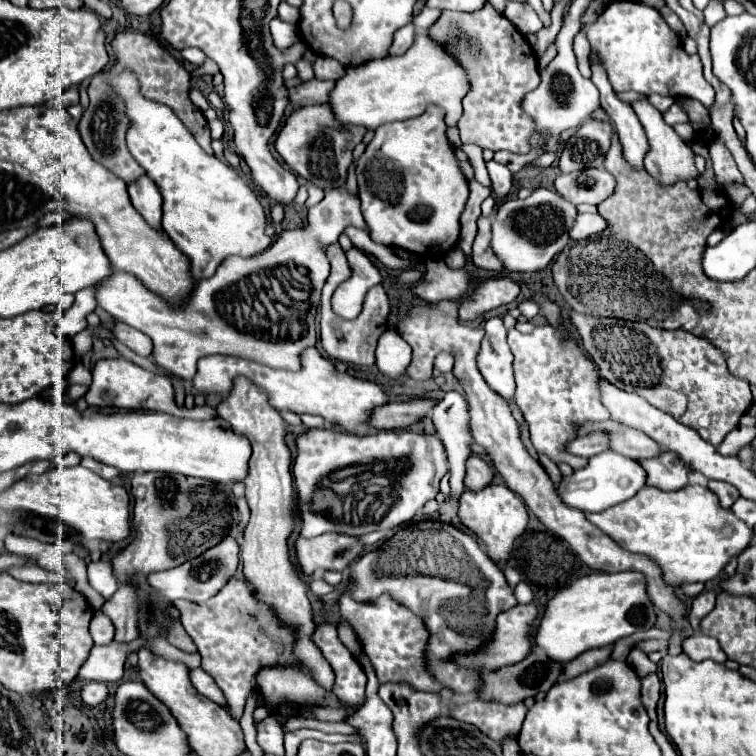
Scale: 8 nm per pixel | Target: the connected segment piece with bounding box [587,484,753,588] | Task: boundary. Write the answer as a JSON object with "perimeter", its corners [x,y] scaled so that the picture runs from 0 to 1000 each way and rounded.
{"perimeter":[[[851,643],[837,659],[832,659],[829,664],[821,664],[811,672],[795,675],[790,680],[776,680],[776,685],[792,698],[798,701],[803,709],[808,709],[824,728],[832,728],[837,733],[851,733],[856,738],[861,738],[864,743],[869,743],[869,749],[877,757],[877,767],[880,772],[898,778],[906,770],[933,770],[933,767],[943,767],[954,759],[954,754],[959,751],[959,746],[975,735],[980,728],[988,725],[996,701],[988,698],[978,685],[972,685],[967,680],[967,675],[956,675],[948,664],[948,656],[930,643],[906,643],[896,651],[880,651],[872,646],[861,646],[861,643]]]}

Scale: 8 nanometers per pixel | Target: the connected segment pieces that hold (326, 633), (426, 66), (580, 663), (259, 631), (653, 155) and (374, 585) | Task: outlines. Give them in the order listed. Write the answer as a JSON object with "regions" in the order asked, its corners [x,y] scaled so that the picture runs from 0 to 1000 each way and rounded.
{"regions":[[[[433,825],[419,828],[414,847],[443,889],[440,918],[446,918],[451,929],[478,931],[483,926],[483,889],[446,844],[446,831]]],[[[552,45],[546,61],[530,71],[530,74],[515,74],[504,79],[488,79],[472,90],[459,90],[456,101],[451,101],[443,108],[443,116],[435,122],[435,140],[440,148],[440,156],[448,161],[448,167],[483,167],[483,172],[496,172],[504,164],[522,161],[522,159],[541,159],[549,153],[557,153],[567,138],[578,138],[589,143],[589,164],[594,169],[602,169],[612,146],[610,146],[610,130],[620,119],[620,108],[615,103],[615,95],[607,85],[586,66],[583,58],[573,56],[565,45]]],[[[790,857],[790,860],[776,860],[774,865],[766,865],[763,870],[758,870],[758,876],[750,876],[745,878],[747,886],[747,897],[761,897],[763,892],[771,892],[792,878],[798,878],[808,865],[808,857]]],[[[306,765],[300,775],[276,796],[255,799],[234,794],[237,817],[247,839],[261,852],[269,870],[266,884],[282,894],[287,907],[295,913],[300,931],[306,931],[306,947],[319,950],[324,926],[337,915],[337,889],[356,878],[393,878],[385,865],[388,839],[369,828],[361,807],[335,794],[335,783],[324,767]]],[[[848,132],[848,135],[840,135],[837,138],[840,143],[840,151],[845,153],[853,175],[856,175],[856,183],[858,183],[858,190],[861,190],[861,198],[858,204],[853,206],[853,225],[874,243],[874,246],[888,246],[893,241],[909,241],[909,238],[922,238],[925,235],[925,228],[919,222],[919,204],[917,198],[911,196],[911,190],[906,190],[888,167],[882,167],[874,156],[874,148],[869,143],[864,143],[856,132]]],[[[554,688],[525,701],[512,717],[499,722],[499,728],[491,728],[467,743],[462,765],[422,794],[430,802],[446,802],[451,786],[462,786],[478,799],[493,796],[504,786],[515,786],[549,815],[557,815],[567,833],[562,854],[567,892],[586,905],[586,910],[618,923],[631,921],[636,889],[589,881],[589,870],[599,862],[636,854],[652,839],[655,815],[684,799],[665,757],[657,754],[657,746],[634,725],[631,714],[604,696],[581,688]]]]}

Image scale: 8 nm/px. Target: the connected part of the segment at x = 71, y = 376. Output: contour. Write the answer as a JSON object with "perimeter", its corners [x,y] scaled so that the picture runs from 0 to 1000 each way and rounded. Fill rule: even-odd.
{"perimeter":[[[101,480],[89,496],[91,508],[107,508],[118,512],[122,505],[120,489],[108,480]]]}

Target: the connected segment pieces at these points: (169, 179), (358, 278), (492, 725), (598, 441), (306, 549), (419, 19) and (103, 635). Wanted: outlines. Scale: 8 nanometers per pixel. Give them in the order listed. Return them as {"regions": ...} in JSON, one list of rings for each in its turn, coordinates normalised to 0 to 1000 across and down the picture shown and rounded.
{"regions":[[[[147,82],[136,98],[144,108],[144,116],[165,135],[165,153],[171,156],[171,172],[168,172],[168,193],[181,217],[194,228],[197,235],[208,241],[216,257],[216,291],[213,299],[224,310],[224,315],[231,320],[231,325],[253,344],[253,357],[261,370],[279,368],[292,347],[303,339],[319,339],[329,341],[343,333],[348,333],[358,315],[351,310],[351,280],[343,270],[341,258],[324,241],[323,235],[298,214],[290,214],[284,206],[276,206],[250,177],[250,172],[239,164],[234,151],[210,135],[202,135],[192,130],[184,122],[184,108],[168,87],[163,87],[157,95],[147,95],[152,82]]],[[[464,328],[459,333],[459,344],[467,357],[467,365],[443,384],[438,394],[438,403],[440,413],[448,421],[464,423],[476,415],[483,389],[488,386],[488,381],[504,376],[507,368],[501,357],[496,354],[496,349],[491,347],[491,341],[475,328]]],[[[626,926],[620,934],[599,937],[594,944],[610,955],[631,960],[649,979],[668,979],[671,971],[681,971],[689,966],[697,939],[692,929],[681,934],[668,934],[657,929]]],[[[779,574],[779,577],[771,577],[771,579],[761,579],[747,590],[747,598],[761,601],[761,603],[771,603],[771,606],[787,603],[798,595],[803,595],[800,574]]],[[[425,706],[411,714],[393,712],[390,728],[398,757],[411,762],[419,754],[459,754],[462,746],[478,735],[480,720],[467,709]]],[[[560,11],[552,21],[546,21],[546,34],[552,42],[565,42],[565,37],[581,24],[581,13],[570,13],[570,11]]],[[[128,807],[119,823],[118,835],[126,852],[142,852],[149,847],[152,831],[143,815]]]]}

